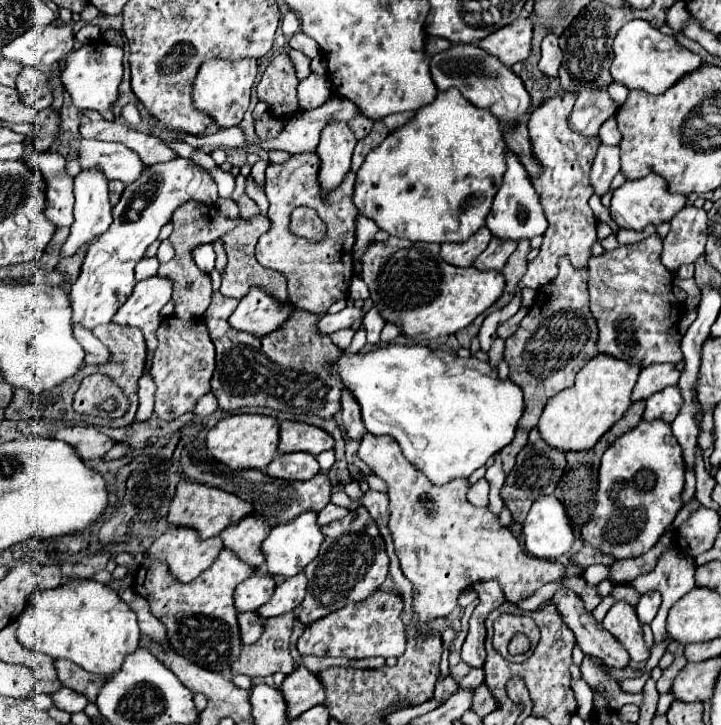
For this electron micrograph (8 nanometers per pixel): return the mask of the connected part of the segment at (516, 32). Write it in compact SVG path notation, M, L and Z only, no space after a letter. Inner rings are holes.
M518 17L510 25L494 31L490 37L480 41L480 47L498 57L506 67L512 67L518 61L524 61L530 53L532 41L532 23L528 17Z

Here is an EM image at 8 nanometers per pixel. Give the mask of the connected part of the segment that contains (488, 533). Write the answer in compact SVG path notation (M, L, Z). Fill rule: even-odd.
M364 435L358 457L388 485L390 531L402 573L412 581L414 601L412 625L446 617L456 605L462 589L480 581L498 581L504 597L512 603L530 597L546 583L564 579L564 565L550 559L528 557L510 529L498 523L488 507L474 507L466 499L468 481L458 477L444 485L430 483L424 473L410 465L392 437Z

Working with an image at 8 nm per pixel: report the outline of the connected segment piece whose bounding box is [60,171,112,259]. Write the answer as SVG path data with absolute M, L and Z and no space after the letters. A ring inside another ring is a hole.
M80 171L80 175L74 179L74 195L76 195L76 205L74 205L74 219L76 221L70 227L70 235L60 249L60 259L76 255L84 245L92 243L96 237L106 233L106 229L112 223L112 213L110 213L112 207L108 201L108 183L106 183L106 177L102 177L102 173Z

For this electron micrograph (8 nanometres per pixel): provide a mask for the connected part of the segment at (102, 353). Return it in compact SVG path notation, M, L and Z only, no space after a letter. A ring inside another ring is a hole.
M74 323L72 325L72 333L74 333L74 339L82 345L84 349L84 361L86 365L100 365L102 361L106 361L106 357L110 355L108 349L92 335L92 331L84 329L82 325Z

